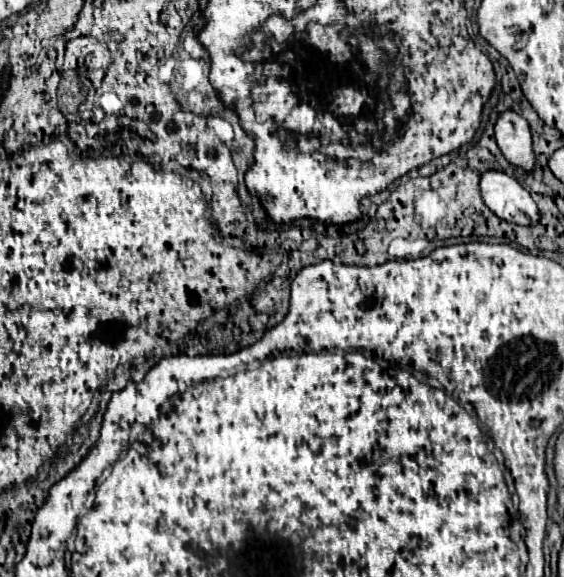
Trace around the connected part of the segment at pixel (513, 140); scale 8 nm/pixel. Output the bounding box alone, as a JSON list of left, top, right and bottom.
[495,111,535,171]

